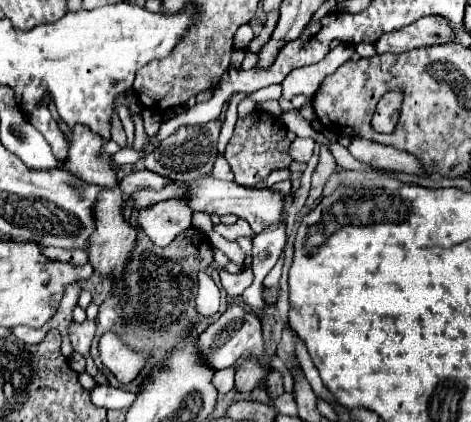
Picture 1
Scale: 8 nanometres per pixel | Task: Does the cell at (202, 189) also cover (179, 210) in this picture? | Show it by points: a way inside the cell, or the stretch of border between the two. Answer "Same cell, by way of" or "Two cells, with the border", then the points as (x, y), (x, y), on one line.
Two cells, with the border (139, 210), (154, 206), (160, 201), (186, 194), (187, 198), (190, 198), (193, 212)

